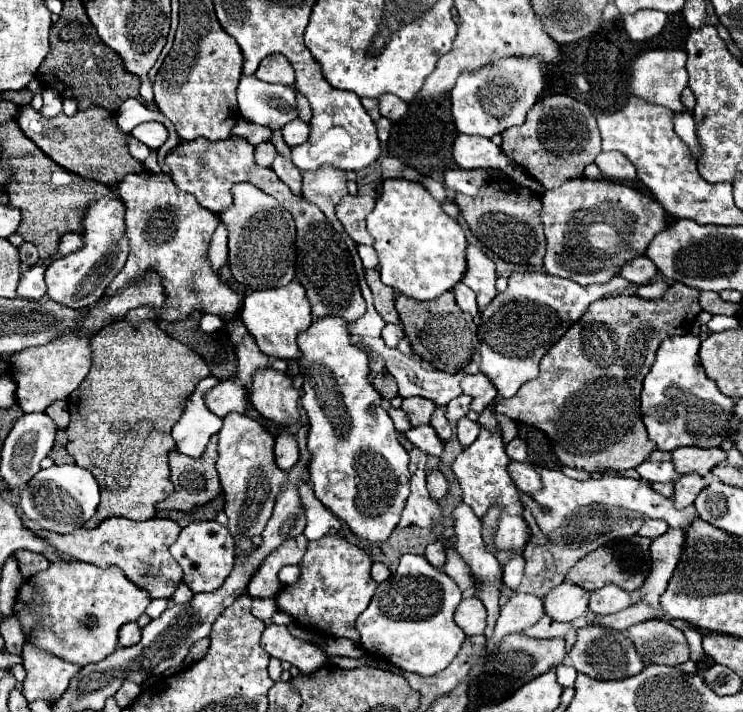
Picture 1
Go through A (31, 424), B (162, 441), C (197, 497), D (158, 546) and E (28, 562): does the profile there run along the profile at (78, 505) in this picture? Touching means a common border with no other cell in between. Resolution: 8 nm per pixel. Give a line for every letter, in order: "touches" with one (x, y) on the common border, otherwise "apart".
A: touches (29, 480)
B: touches (98, 486)
C: apart
D: touches (60, 533)
E: apart

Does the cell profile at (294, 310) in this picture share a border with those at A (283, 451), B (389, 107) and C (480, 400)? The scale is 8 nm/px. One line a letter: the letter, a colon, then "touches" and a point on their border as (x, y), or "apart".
A: apart
B: apart
C: apart

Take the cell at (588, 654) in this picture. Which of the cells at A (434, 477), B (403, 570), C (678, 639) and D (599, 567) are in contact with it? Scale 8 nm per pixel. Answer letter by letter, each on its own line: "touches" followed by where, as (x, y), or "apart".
A: apart
B: apart
C: touches (635, 648)
D: apart

